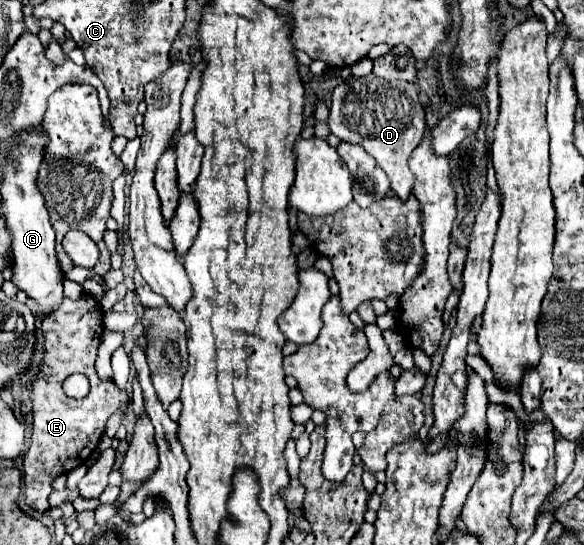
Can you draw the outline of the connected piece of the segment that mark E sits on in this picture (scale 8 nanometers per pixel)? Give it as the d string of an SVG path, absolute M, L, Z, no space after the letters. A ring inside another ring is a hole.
M82 292L78 300L64 298L62 304L42 320L42 360L30 380L34 428L30 448L24 454L24 500L40 514L50 510L48 496L52 494L52 480L80 466L96 450L108 418L130 402L126 390L120 390L112 380L102 380L94 368L102 338L102 316L104 310L100 302L92 294ZM74 372L82 372L90 380L90 392L82 400L68 398L62 390L62 382Z

